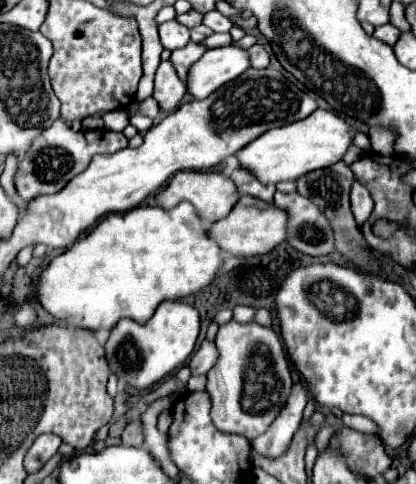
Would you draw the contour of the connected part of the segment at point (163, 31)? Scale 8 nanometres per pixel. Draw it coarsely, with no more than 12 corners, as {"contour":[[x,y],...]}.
{"contour":[[177,20],[159,24],[163,48],[177,50],[189,42],[189,28]]}

